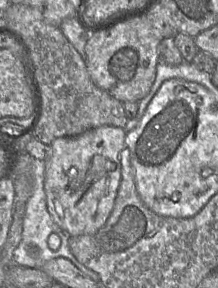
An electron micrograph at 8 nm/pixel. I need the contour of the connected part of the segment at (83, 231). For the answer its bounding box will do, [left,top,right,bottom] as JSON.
[45,125,126,237]

